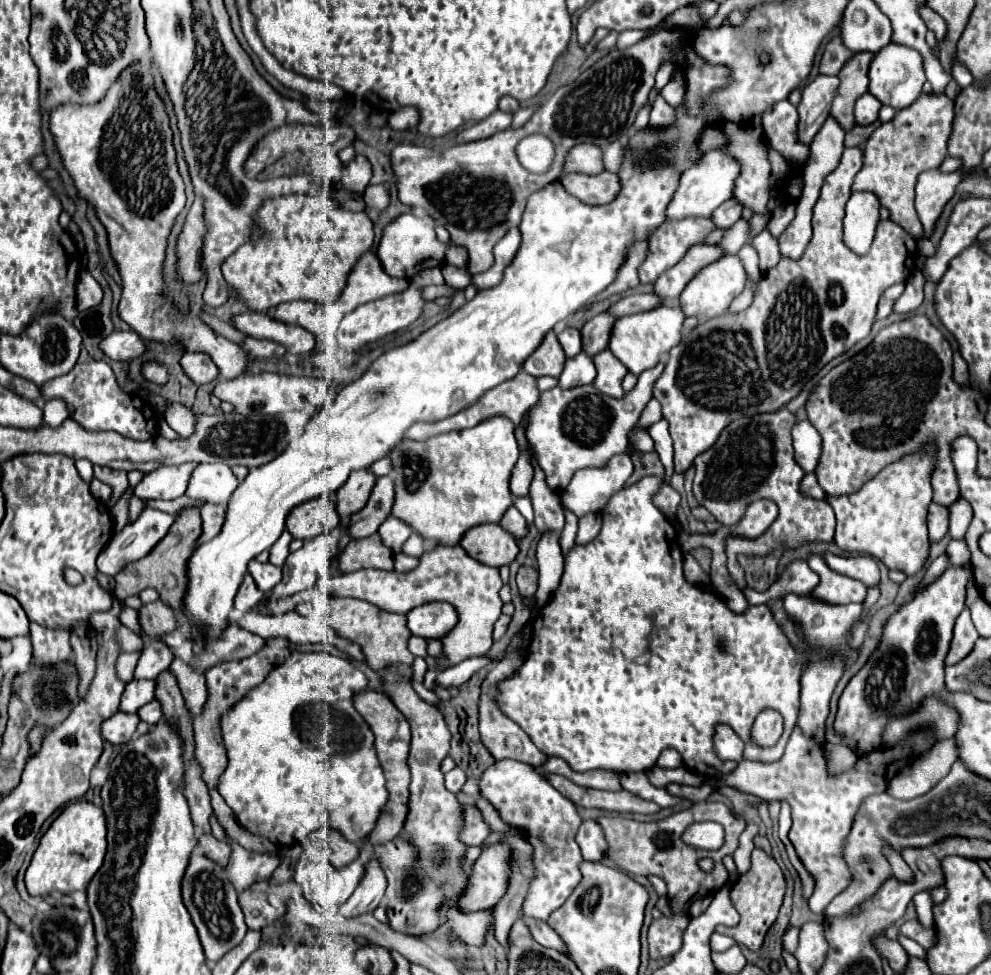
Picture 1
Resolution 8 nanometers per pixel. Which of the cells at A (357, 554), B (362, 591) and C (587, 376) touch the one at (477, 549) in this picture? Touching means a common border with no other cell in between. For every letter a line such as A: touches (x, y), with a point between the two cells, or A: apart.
A: apart
B: touches (476, 559)
C: apart

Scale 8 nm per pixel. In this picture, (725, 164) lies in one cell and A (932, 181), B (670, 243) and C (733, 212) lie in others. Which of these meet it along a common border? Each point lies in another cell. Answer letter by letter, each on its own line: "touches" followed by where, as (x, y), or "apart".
A: apart
B: touches (688, 216)
C: touches (720, 205)

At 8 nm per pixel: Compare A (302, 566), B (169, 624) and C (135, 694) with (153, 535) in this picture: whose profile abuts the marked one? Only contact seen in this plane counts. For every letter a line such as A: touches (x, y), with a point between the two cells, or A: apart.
A: apart
B: apart
C: apart

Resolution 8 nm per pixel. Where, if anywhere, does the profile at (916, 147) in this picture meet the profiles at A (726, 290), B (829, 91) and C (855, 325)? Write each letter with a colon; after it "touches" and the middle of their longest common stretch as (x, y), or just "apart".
A: apart
B: apart
C: touches (862, 163)

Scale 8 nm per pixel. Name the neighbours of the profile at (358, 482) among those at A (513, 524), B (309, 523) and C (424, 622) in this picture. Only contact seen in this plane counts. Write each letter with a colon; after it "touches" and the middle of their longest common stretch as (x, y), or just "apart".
A: apart
B: touches (337, 511)
C: apart

